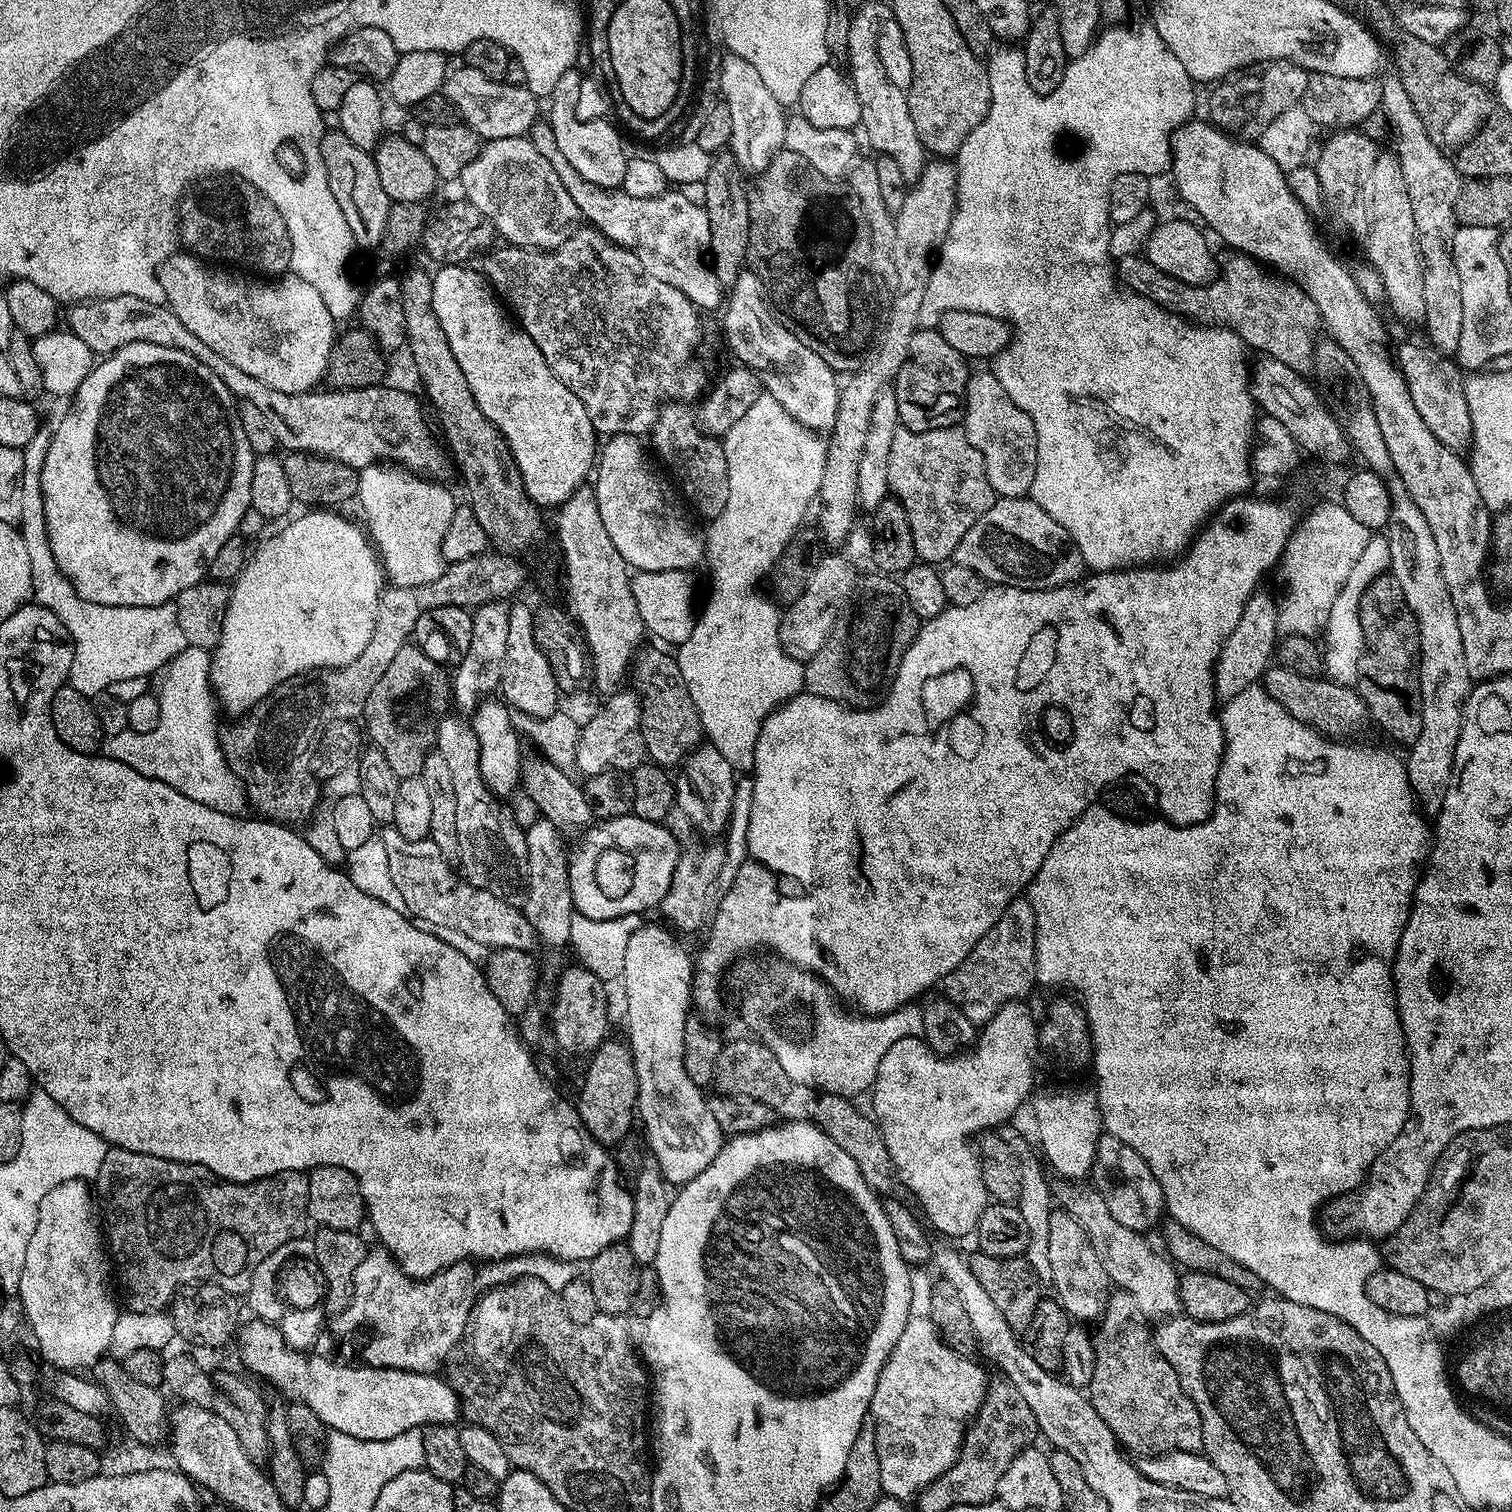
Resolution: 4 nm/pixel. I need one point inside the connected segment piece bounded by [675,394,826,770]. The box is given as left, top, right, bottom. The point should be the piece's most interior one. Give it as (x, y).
(735, 668)

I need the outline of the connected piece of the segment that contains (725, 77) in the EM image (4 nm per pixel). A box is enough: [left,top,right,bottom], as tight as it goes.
[720,54,785,174]

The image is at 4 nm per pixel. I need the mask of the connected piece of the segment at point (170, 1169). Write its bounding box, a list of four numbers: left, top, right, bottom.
[94,1147,309,1312]

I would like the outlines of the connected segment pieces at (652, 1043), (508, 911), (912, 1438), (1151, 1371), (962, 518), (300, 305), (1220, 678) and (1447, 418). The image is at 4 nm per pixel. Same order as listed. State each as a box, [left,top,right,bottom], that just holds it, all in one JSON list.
[[620,924,726,1186],[378,826,537,952],[870,1315,990,1502],[1086,1291,1204,1457],[888,426,994,566],[160,250,338,394],[1216,590,1278,702],[1394,342,1473,451]]

